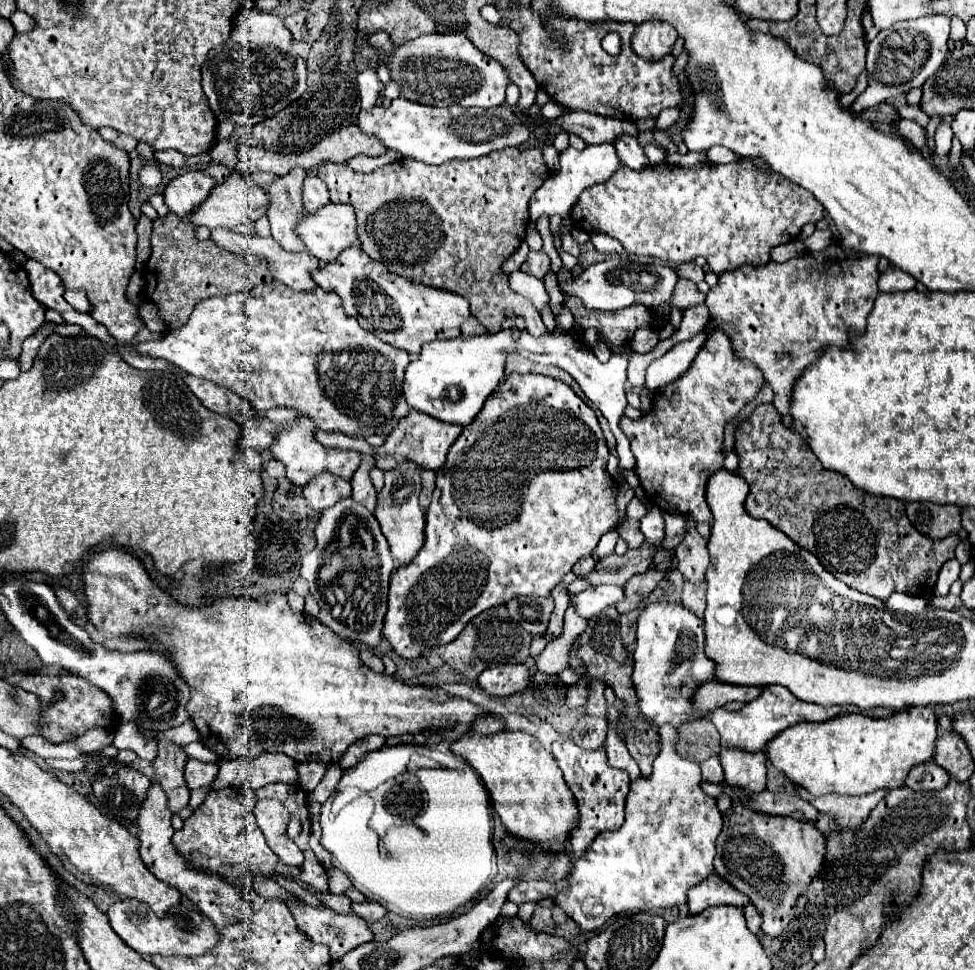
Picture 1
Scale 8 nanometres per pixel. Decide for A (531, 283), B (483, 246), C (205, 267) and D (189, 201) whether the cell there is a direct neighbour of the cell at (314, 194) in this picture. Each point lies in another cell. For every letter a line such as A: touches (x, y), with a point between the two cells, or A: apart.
A: apart
B: touches (325, 186)
C: apart
D: apart

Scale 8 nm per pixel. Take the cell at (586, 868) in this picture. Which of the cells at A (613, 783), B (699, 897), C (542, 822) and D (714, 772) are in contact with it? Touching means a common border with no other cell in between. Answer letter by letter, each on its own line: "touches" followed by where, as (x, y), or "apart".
A: touches (606, 830)
B: touches (696, 885)
C: apart
D: touches (701, 772)

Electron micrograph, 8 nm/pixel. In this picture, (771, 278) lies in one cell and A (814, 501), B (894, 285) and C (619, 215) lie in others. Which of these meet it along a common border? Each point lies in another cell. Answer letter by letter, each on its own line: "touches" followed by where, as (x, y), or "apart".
A: touches (776, 410)
B: touches (877, 284)
C: touches (743, 265)

